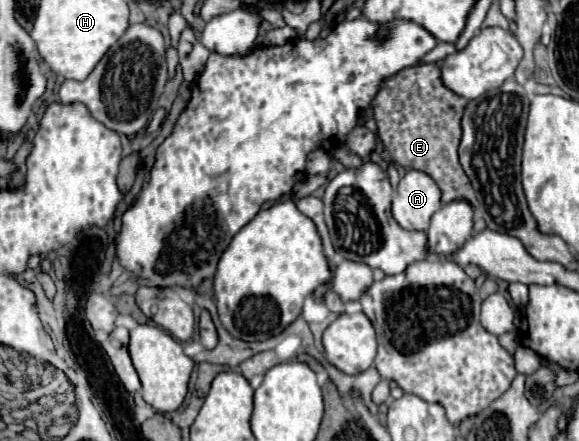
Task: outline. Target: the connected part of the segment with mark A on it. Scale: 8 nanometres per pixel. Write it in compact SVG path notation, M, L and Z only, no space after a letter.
M408 171L392 199L392 215L400 227L426 231L432 215L442 207L440 189L432 177L422 171Z

